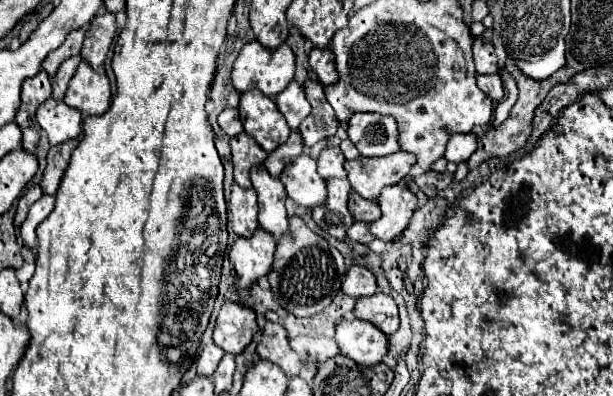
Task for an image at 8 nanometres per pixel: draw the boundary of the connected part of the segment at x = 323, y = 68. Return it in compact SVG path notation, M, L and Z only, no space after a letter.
M315 47L309 53L309 65L317 73L319 83L323 83L325 87L337 83L339 75L337 75L337 69L335 69L335 59L333 59L333 51L331 49L327 49L327 47L325 49L317 49Z

